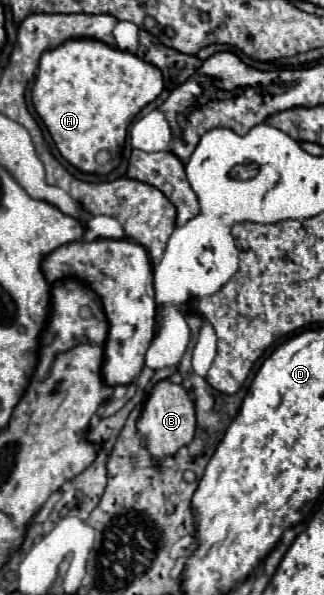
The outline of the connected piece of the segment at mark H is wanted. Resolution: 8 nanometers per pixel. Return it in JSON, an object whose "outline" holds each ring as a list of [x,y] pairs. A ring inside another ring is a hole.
{"outline":[[[69,39],[41,55],[31,99],[61,155],[83,173],[107,175],[121,161],[129,123],[161,91],[163,77],[155,65],[97,39]],[[101,149],[113,155],[107,165],[95,161]]]}

